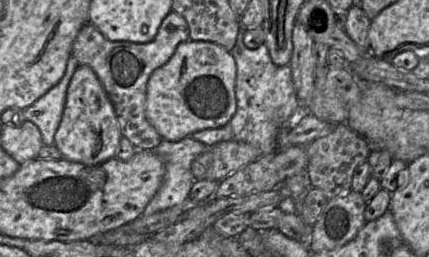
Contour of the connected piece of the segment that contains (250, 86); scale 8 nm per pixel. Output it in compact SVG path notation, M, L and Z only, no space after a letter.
M241 25L236 44L230 51L237 66L237 110L229 124L234 140L250 144L258 148L263 155L268 155L275 151L275 142L280 131L287 128L287 121L299 110L299 100L290 65L275 65L264 44L256 49L248 49L244 45L245 30Z

